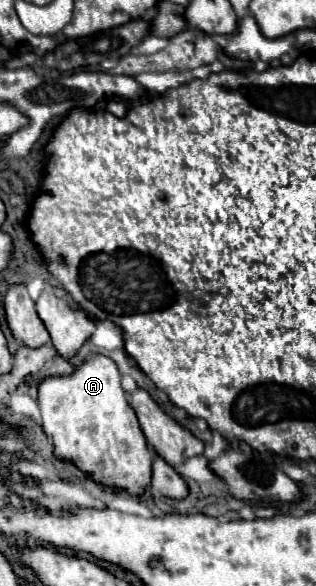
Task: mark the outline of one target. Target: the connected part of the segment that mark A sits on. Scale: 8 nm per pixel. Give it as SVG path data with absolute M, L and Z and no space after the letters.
M94 354L74 368L70 376L50 376L38 386L44 432L54 440L54 454L72 460L96 482L142 494L150 484L152 454L136 412L120 386L120 372L114 360Z

